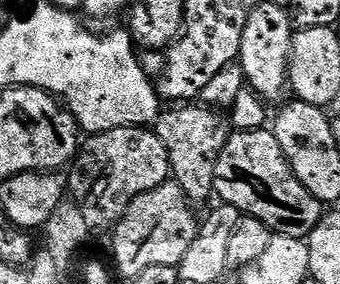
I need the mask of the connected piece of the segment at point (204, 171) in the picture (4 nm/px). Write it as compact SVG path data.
M183 104L171 109L175 110L164 109L153 124L155 135L169 152L171 178L192 204L207 202L215 194L215 173L221 148L225 148L233 133L230 117L202 104Z

